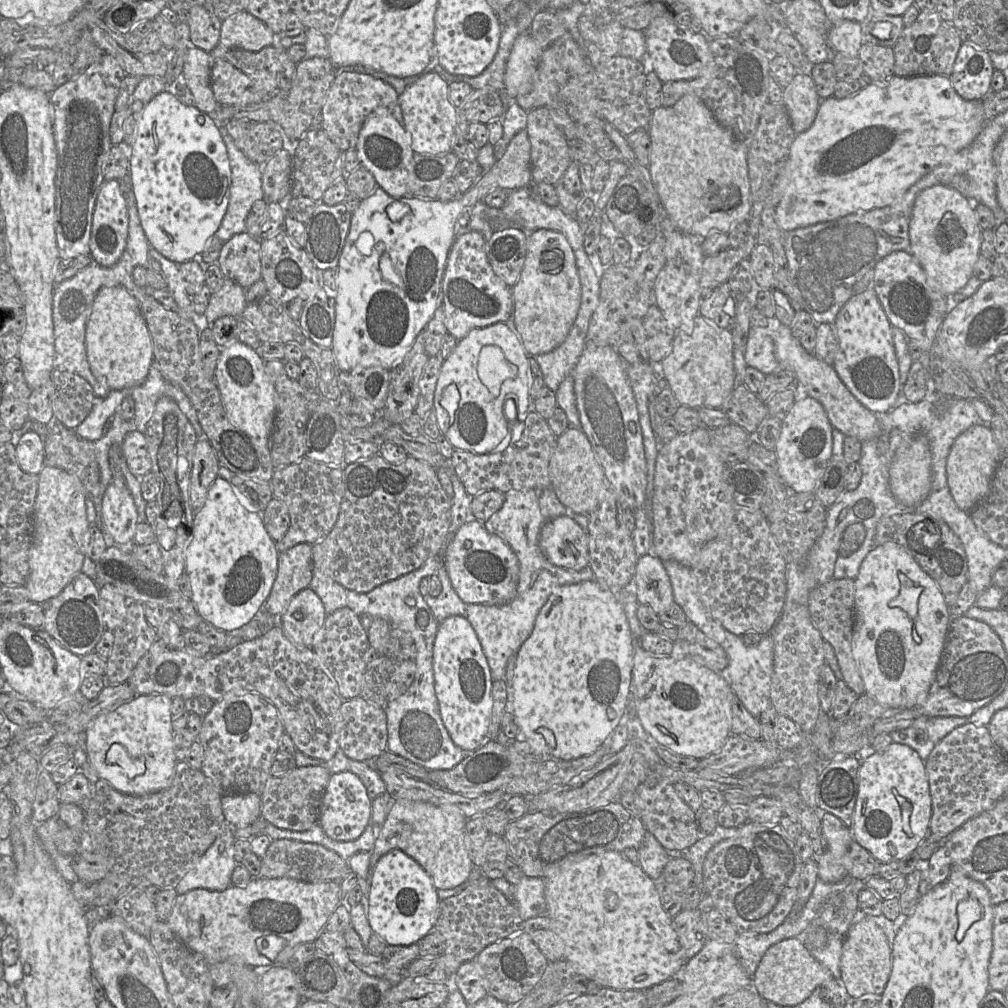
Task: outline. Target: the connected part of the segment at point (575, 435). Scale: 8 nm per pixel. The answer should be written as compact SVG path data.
M569 427L556 438L549 462L551 488L561 503L571 512L589 515L603 500L610 483L599 464L592 446L581 429Z

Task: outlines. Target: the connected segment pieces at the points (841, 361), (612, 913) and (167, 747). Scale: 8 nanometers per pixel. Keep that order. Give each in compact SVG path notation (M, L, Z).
M867 288L848 300L834 322L837 352L833 368L854 397L873 413L887 413L900 393L892 325L875 293Z
M596 852L565 860L550 868L542 879L545 881L546 899L546 913L543 915L549 917L553 925L553 930L562 943L563 959L568 961L578 973L583 974L603 988L612 988L616 990L645 990L674 976L680 975L686 961L676 931L673 928L673 918L671 918L662 907L660 895L657 890L657 881L651 879L642 870L639 864L630 862L623 857L621 852Z
M136 695L129 702L122 704L113 711L99 715L91 722L91 724L87 727L87 729L84 732L86 736L86 751L88 754L89 763L95 770L99 779L107 780L109 784L119 792L135 796L148 795L170 787L174 778L175 768L177 764L177 760L174 754L175 732L172 727L171 704L172 698L166 695Z

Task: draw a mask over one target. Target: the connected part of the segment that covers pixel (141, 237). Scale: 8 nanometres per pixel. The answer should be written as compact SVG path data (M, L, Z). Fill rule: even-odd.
M129 183L127 190L127 206L129 217L129 234L126 248L119 261L111 267L99 266L92 263L79 271L72 278L56 285L52 301L52 317L55 336L54 370L75 373L84 378L93 388L96 397L104 398L110 391L92 372L86 354L86 326L92 312L93 303L98 292L105 287L122 286L135 299L142 296L151 296L166 309L179 312L178 306L168 289L153 289L151 287L138 287L133 281L133 270L137 266L150 268L149 249L141 221L138 215L134 193Z

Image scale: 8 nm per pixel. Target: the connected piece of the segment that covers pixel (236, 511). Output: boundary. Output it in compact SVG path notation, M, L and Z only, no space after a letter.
M217 477L209 488L199 512L194 512L191 538L185 549L185 573L191 585L191 600L201 618L216 629L229 632L248 624L267 601L278 570L279 552L267 533L262 516L243 501L242 494L231 483Z

